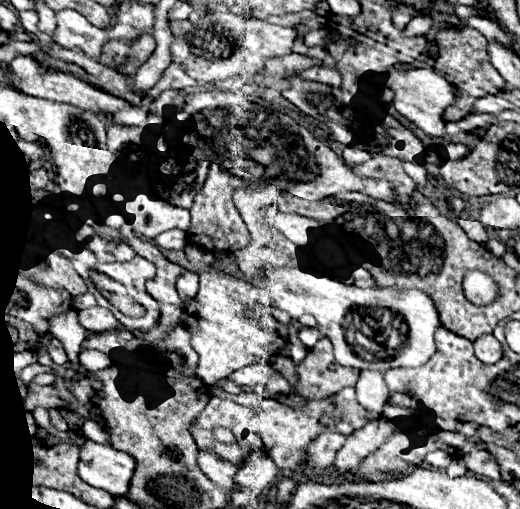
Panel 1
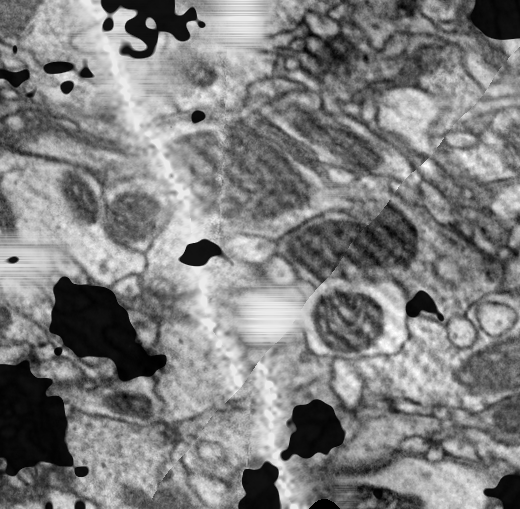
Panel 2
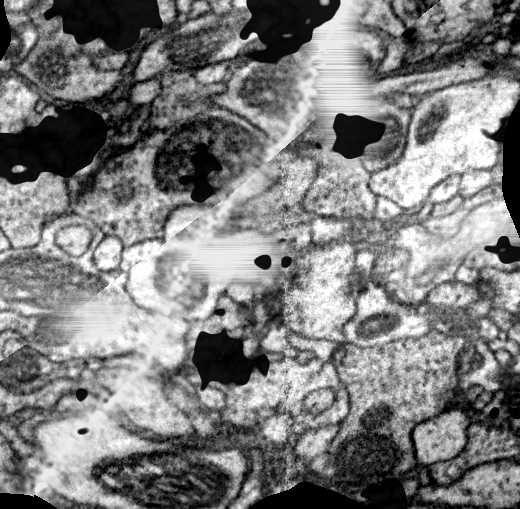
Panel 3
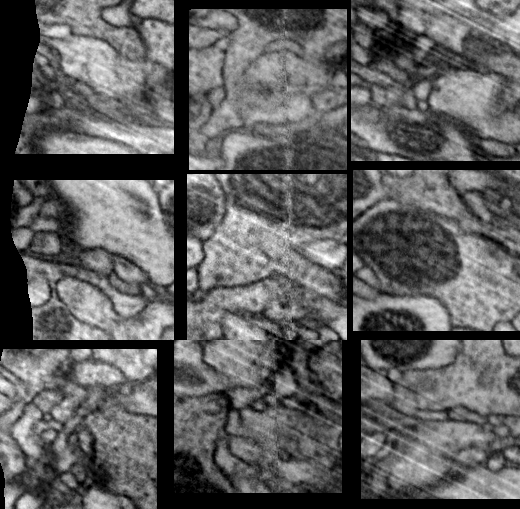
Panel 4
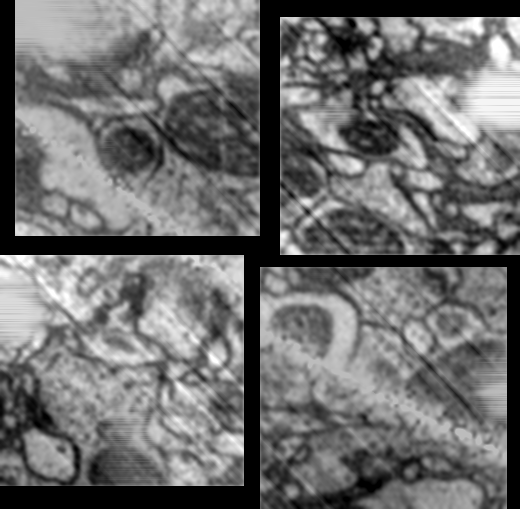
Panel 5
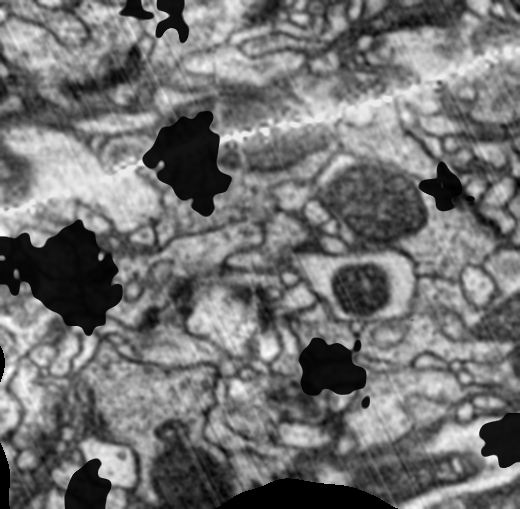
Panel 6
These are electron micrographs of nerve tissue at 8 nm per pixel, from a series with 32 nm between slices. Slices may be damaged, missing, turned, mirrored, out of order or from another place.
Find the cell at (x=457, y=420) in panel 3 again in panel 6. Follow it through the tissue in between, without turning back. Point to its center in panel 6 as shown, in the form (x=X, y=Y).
(x=110, y=464)

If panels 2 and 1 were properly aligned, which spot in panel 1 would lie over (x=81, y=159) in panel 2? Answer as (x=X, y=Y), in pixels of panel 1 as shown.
(x=88, y=105)

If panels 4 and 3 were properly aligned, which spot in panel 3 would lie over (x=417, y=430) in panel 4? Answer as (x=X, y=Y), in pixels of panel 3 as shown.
(x=161, y=382)

